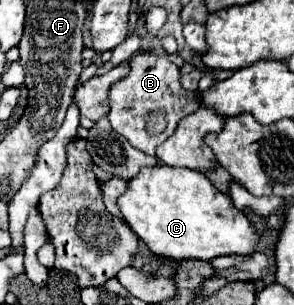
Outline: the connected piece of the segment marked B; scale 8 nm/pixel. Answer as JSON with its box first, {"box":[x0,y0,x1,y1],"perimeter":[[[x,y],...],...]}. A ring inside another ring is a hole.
{"box":[107,56,201,156],"perimeter":[[[137,56],[129,62],[127,78],[121,78],[109,90],[107,118],[113,126],[113,130],[119,132],[121,136],[125,136],[131,146],[135,146],[137,150],[141,150],[149,156],[155,156],[155,148],[173,134],[177,122],[183,116],[189,116],[191,112],[195,112],[199,106],[201,106],[201,96],[197,92],[187,92],[181,88],[179,66],[175,62],[169,62],[167,58],[159,58],[159,56],[149,56],[149,58]],[[153,110],[163,110],[167,116],[167,128],[161,134],[151,134],[145,126],[145,118]]]}

